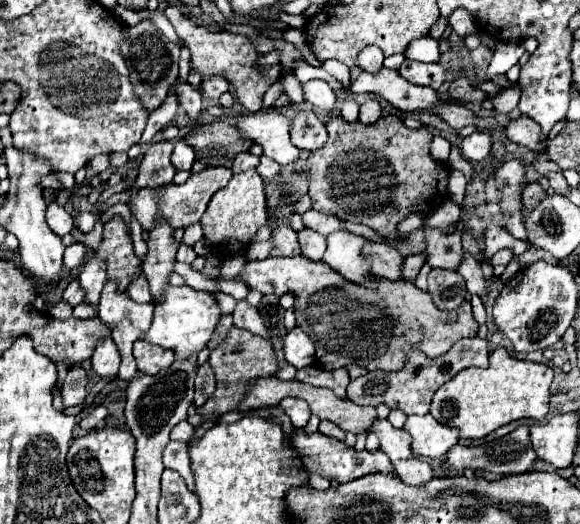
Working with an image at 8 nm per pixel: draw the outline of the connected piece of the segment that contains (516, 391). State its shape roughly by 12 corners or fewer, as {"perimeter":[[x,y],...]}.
{"perimeter":[[491,352],[433,396],[431,414],[479,440],[543,420],[553,370]]}

